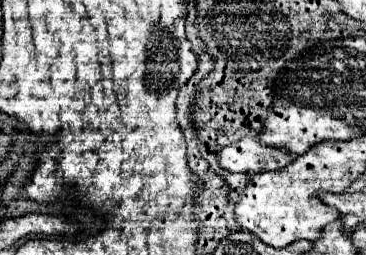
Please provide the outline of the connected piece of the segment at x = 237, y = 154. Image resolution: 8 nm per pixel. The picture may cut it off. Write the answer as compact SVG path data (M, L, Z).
M245 137L219 151L219 165L229 173L261 173L269 167L285 167L291 155L283 149L265 147L255 137Z

